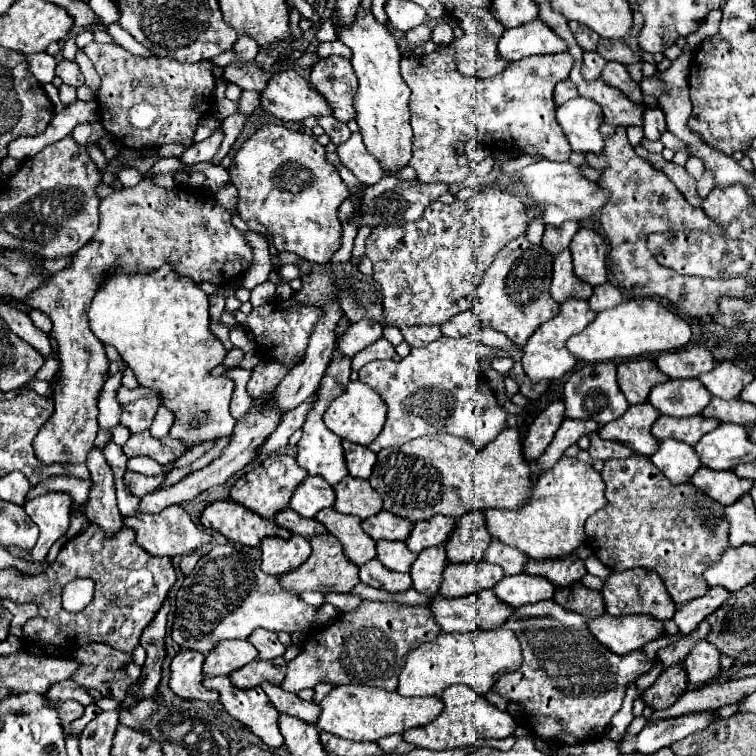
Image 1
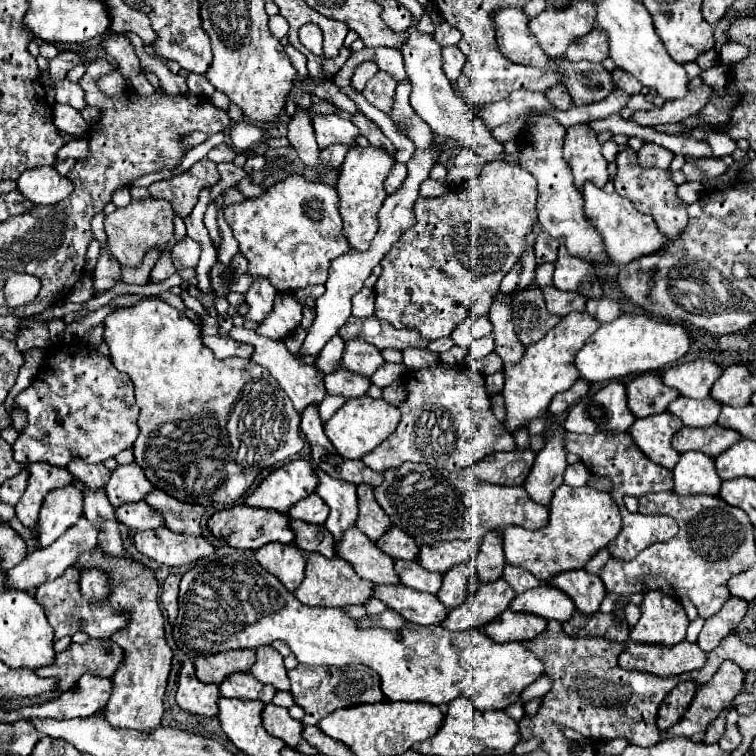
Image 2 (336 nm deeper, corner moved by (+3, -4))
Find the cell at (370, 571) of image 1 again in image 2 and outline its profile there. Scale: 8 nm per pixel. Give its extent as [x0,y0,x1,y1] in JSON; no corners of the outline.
[372,584,448,624]

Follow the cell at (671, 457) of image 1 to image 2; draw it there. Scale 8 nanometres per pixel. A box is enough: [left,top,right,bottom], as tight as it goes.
[674,452,722,496]

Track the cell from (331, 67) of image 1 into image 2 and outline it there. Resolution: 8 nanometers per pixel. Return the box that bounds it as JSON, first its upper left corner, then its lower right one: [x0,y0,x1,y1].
[350,112,394,154]

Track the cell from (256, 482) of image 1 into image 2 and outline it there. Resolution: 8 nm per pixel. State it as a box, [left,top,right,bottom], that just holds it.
[246,460,318,514]

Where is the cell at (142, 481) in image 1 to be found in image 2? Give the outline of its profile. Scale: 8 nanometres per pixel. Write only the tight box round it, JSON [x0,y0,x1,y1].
[144,490,206,536]

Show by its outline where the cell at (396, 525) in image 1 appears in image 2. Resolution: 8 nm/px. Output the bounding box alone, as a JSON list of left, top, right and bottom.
[376,526,418,560]

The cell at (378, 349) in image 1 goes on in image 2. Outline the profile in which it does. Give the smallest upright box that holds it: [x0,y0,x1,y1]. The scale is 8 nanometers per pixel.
[342,338,384,378]

